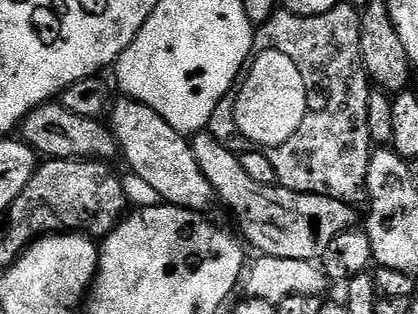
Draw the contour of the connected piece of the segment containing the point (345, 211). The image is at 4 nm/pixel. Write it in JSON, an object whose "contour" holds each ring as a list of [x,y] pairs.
{"contour":[[[208,133],[197,134],[200,136],[191,140],[194,157],[198,161],[202,173],[206,173],[206,181],[210,181],[210,185],[214,185],[217,200],[221,204],[225,203],[236,214],[236,219],[240,222],[241,232],[239,231],[239,234],[243,236],[251,250],[253,247],[256,253],[270,257],[316,261],[324,254],[326,245],[330,245],[330,241],[334,241],[334,237],[338,233],[353,230],[355,223],[352,222],[356,219],[355,213],[352,212],[355,211],[353,204],[343,203],[325,195],[303,195],[279,185],[258,185],[258,181],[253,181],[247,175],[246,169],[242,169],[240,155],[237,152],[234,153],[230,148],[223,147],[214,136],[204,134]]]}

